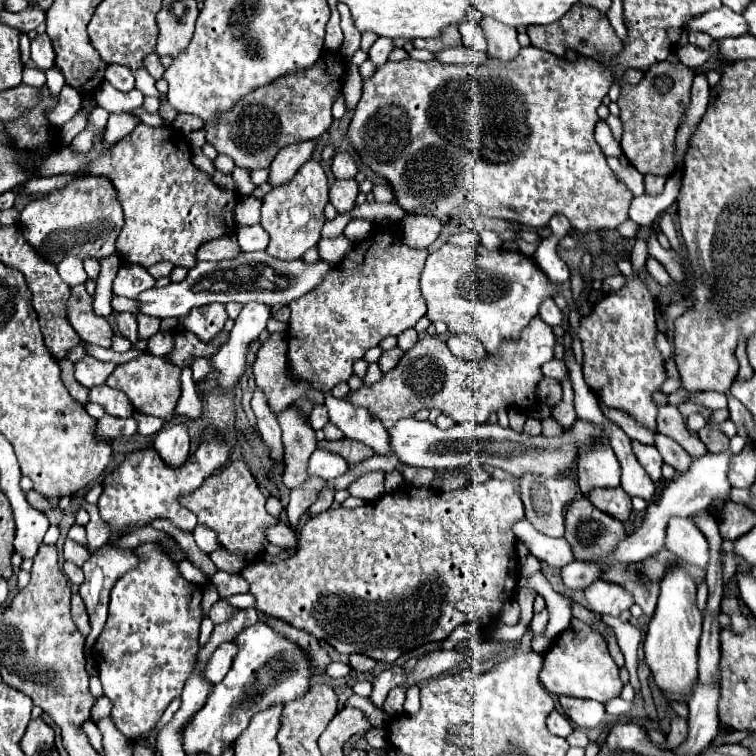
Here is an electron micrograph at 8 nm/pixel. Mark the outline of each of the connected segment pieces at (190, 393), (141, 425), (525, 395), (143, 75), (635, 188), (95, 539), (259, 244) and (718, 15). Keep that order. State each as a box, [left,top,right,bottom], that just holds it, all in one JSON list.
[[175,367,202,418],[133,411,172,436],[344,317,556,427],[134,68,161,98],[608,159,646,197],[82,501,110,551],[238,225,268,251],[686,7,748,39]]

